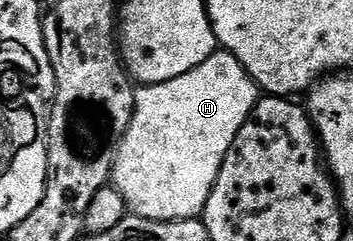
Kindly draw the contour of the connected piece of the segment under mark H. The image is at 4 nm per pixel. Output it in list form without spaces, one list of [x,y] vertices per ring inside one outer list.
[[[227,52],[212,54],[202,60],[198,68],[186,72],[186,76],[174,76],[174,80],[153,86],[140,86],[136,90],[130,126],[116,148],[114,167],[114,185],[128,203],[136,204],[139,198],[149,198],[148,206],[140,206],[137,210],[135,207],[135,217],[177,222],[179,218],[203,215],[214,180],[222,168],[222,160],[261,97],[260,87],[248,75],[246,68],[242,68],[235,56]]]

